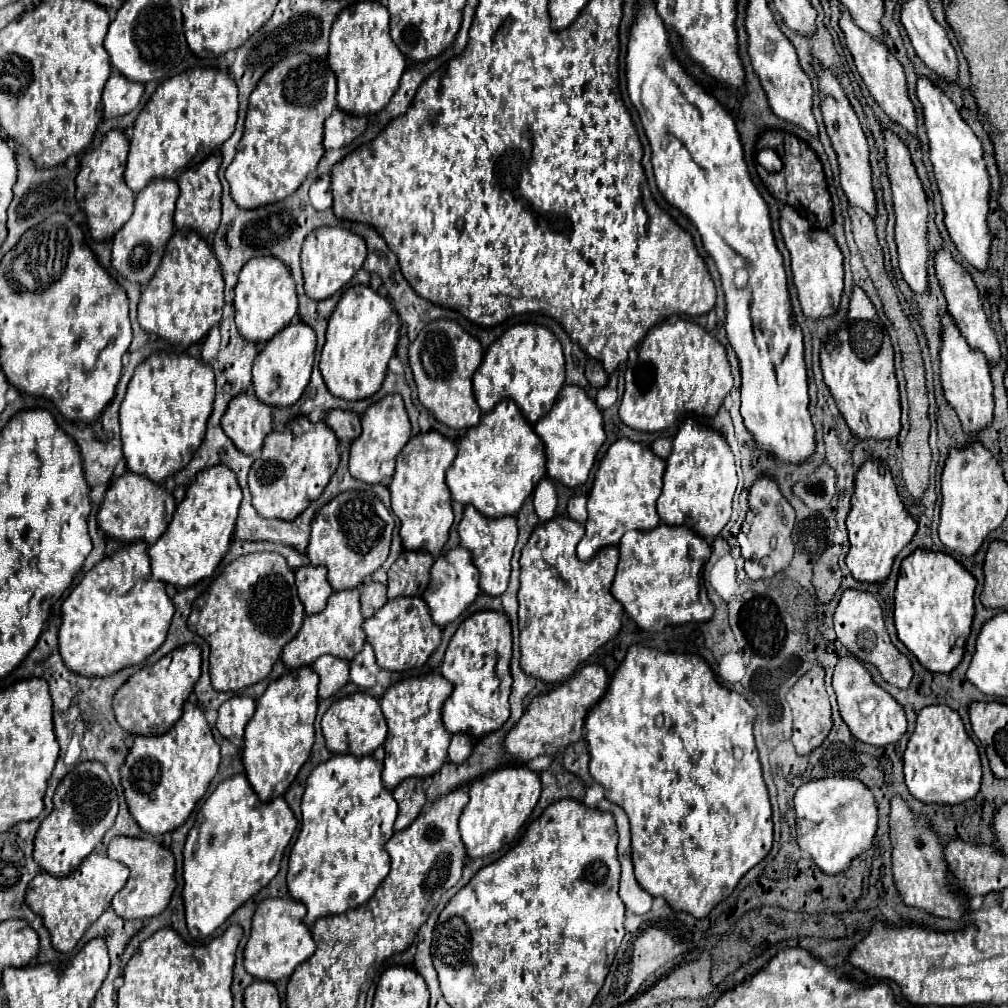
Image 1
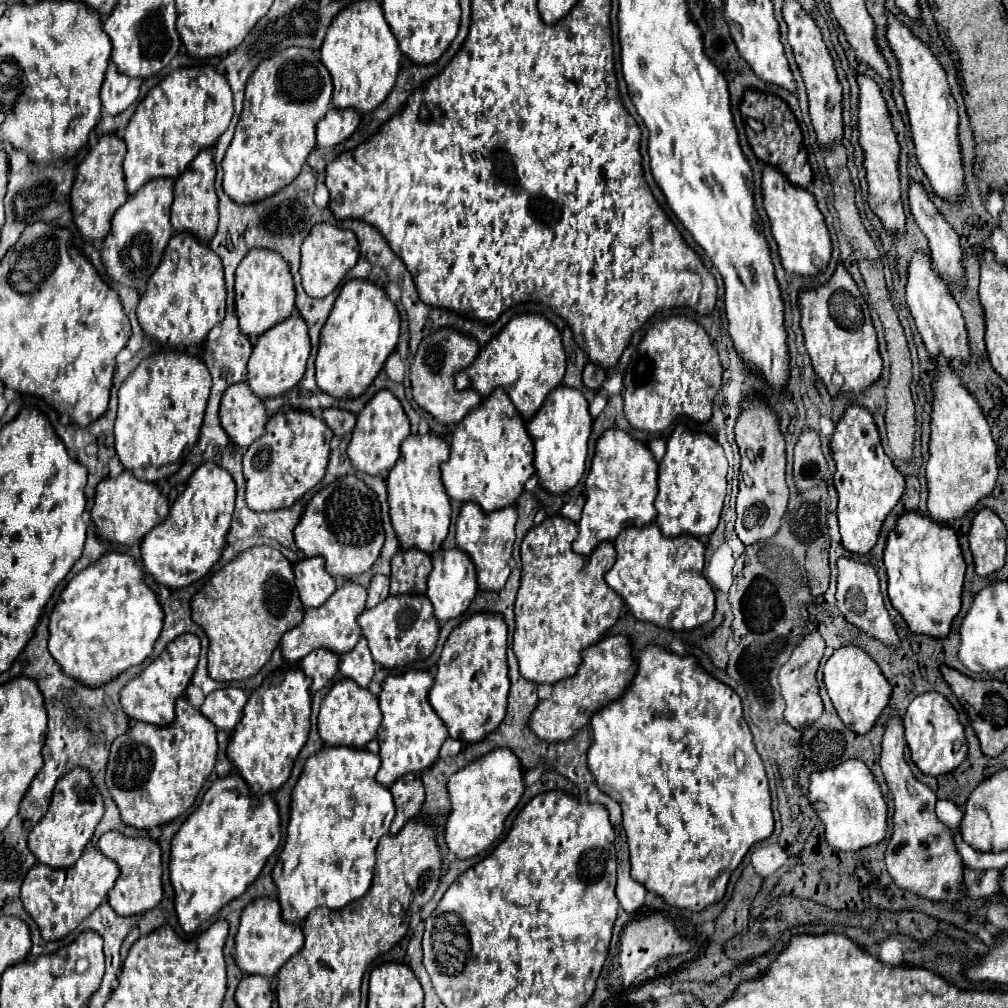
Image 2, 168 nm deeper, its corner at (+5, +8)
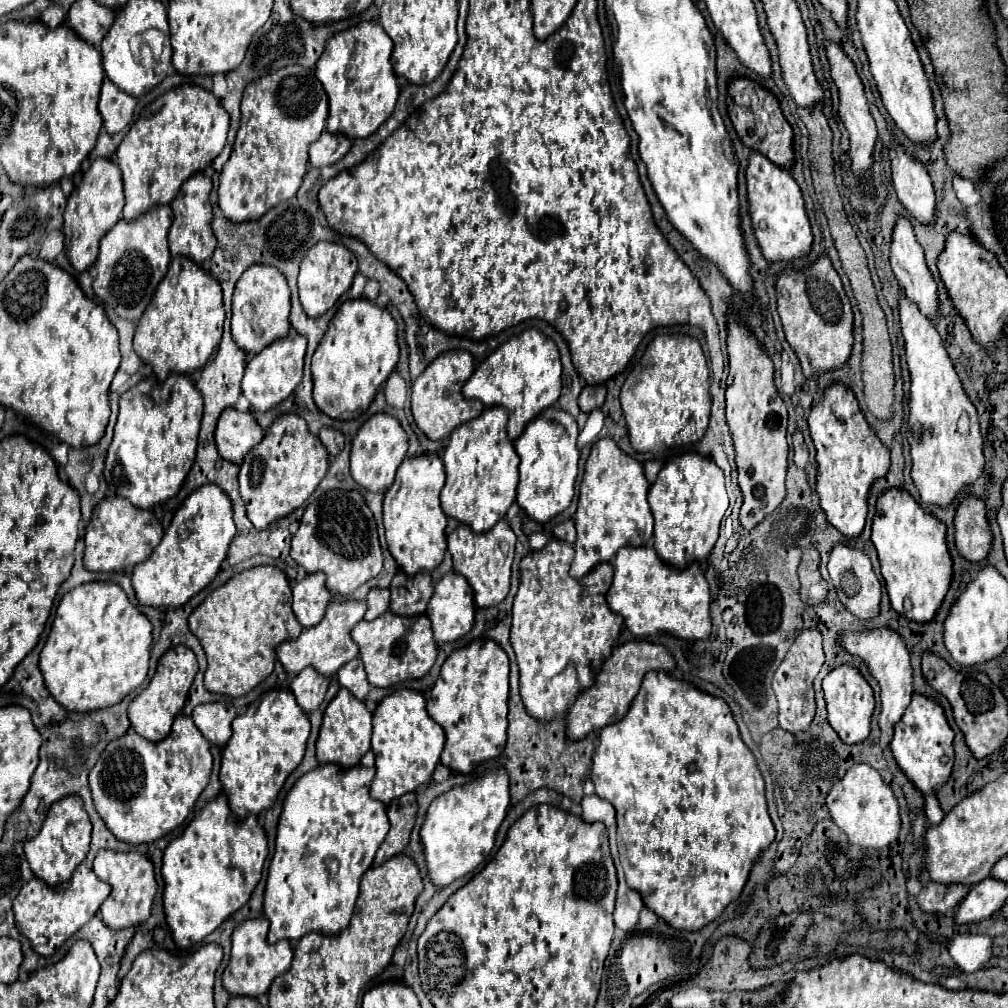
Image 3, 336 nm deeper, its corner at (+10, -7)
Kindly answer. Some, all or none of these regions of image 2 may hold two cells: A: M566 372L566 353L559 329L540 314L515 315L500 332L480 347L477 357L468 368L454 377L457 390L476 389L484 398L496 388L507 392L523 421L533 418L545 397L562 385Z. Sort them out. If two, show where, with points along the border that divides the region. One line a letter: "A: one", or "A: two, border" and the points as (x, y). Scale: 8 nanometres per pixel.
A: one

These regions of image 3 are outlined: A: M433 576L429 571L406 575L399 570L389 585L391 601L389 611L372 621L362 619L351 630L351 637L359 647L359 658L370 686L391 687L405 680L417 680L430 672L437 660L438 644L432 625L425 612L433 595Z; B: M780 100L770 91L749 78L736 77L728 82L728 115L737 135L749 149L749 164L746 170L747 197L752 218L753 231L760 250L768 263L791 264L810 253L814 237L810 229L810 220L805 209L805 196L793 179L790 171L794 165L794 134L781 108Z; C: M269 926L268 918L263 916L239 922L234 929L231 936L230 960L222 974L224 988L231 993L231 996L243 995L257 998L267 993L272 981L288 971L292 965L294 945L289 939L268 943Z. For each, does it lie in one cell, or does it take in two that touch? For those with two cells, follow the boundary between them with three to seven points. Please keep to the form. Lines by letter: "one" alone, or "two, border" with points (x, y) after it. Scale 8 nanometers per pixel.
A: two, border (389, 610), (404, 616), (424, 614)
B: two, border (750, 153), (752, 151), (759, 152), (774, 163), (789, 170)
C: one

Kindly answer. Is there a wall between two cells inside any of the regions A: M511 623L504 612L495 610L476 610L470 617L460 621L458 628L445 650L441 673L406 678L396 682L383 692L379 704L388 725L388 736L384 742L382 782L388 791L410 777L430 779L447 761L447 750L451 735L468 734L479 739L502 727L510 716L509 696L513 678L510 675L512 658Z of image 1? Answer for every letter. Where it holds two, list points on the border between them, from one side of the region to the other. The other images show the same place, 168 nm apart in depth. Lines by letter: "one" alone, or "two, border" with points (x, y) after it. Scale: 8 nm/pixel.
A: two, border (441, 673), (453, 687), (441, 709), (441, 721), (450, 735)

